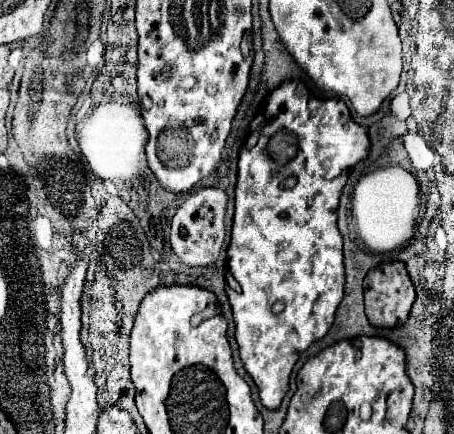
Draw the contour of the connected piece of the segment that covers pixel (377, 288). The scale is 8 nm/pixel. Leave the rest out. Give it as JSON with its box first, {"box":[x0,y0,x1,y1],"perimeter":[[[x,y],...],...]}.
{"box":[364,263,414,327],"perimeter":[[[386,263],[372,269],[364,279],[364,301],[366,301],[366,317],[374,327],[396,327],[408,321],[408,313],[414,303],[414,285],[408,277],[404,263]]]}

